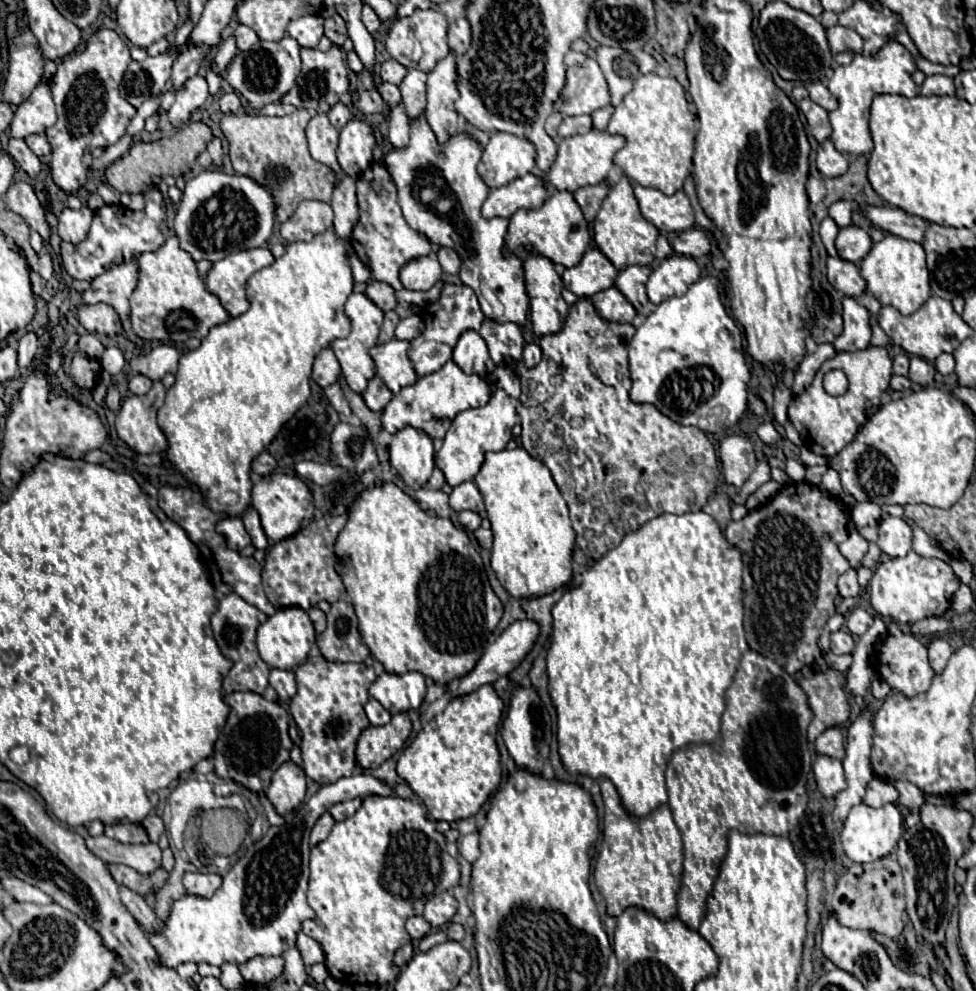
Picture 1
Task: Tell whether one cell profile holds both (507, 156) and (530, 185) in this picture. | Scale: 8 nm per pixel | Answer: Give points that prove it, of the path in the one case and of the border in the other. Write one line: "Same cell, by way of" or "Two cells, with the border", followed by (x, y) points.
Two cells, with the border (491, 190), (497, 189), (498, 187), (503, 187), (505, 184), (511, 183), (514, 179), (525, 177), (526, 175), (528, 175), (528, 173), (536, 173)

